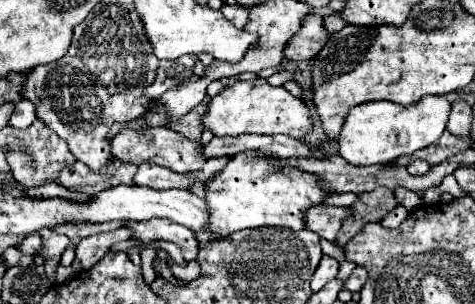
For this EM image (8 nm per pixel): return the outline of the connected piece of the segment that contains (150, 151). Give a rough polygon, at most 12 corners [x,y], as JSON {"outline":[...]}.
{"outline":[[123,128],[113,156],[173,172],[203,168],[197,142],[169,128]]}

